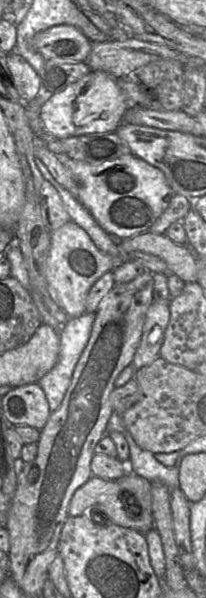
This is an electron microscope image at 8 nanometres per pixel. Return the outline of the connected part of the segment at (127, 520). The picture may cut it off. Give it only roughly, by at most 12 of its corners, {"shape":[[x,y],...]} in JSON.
{"shape":[[92,475],[68,515],[96,507],[112,523],[143,534],[154,528],[115,480]]}

